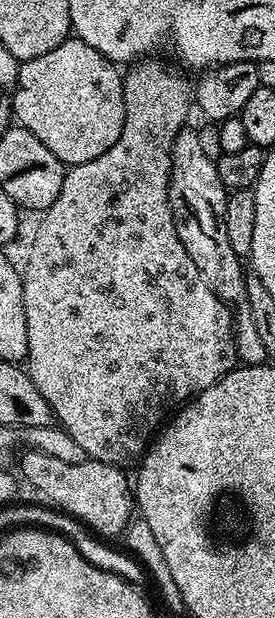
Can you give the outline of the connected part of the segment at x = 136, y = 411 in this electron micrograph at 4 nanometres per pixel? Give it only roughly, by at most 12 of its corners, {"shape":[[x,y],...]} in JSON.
{"shape":[[123,73],[22,264],[28,377],[135,465],[238,360],[168,205],[194,88]]}

